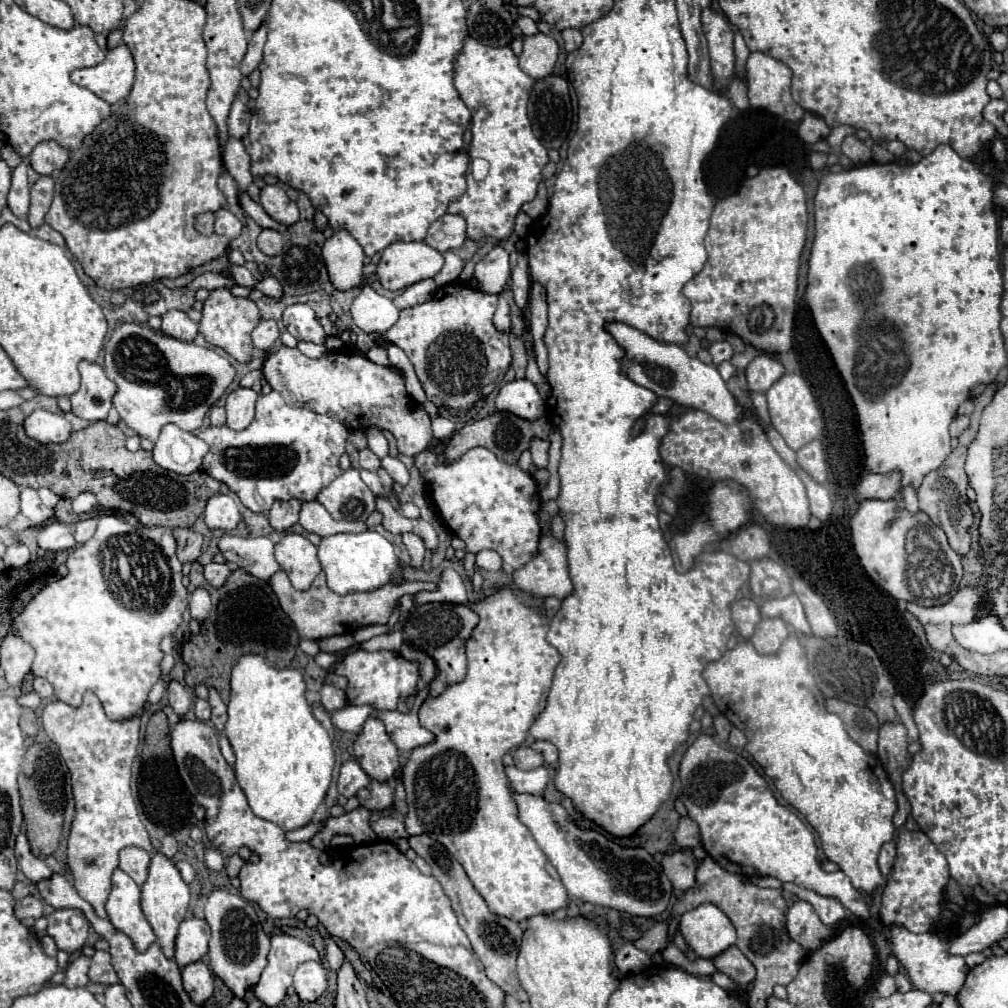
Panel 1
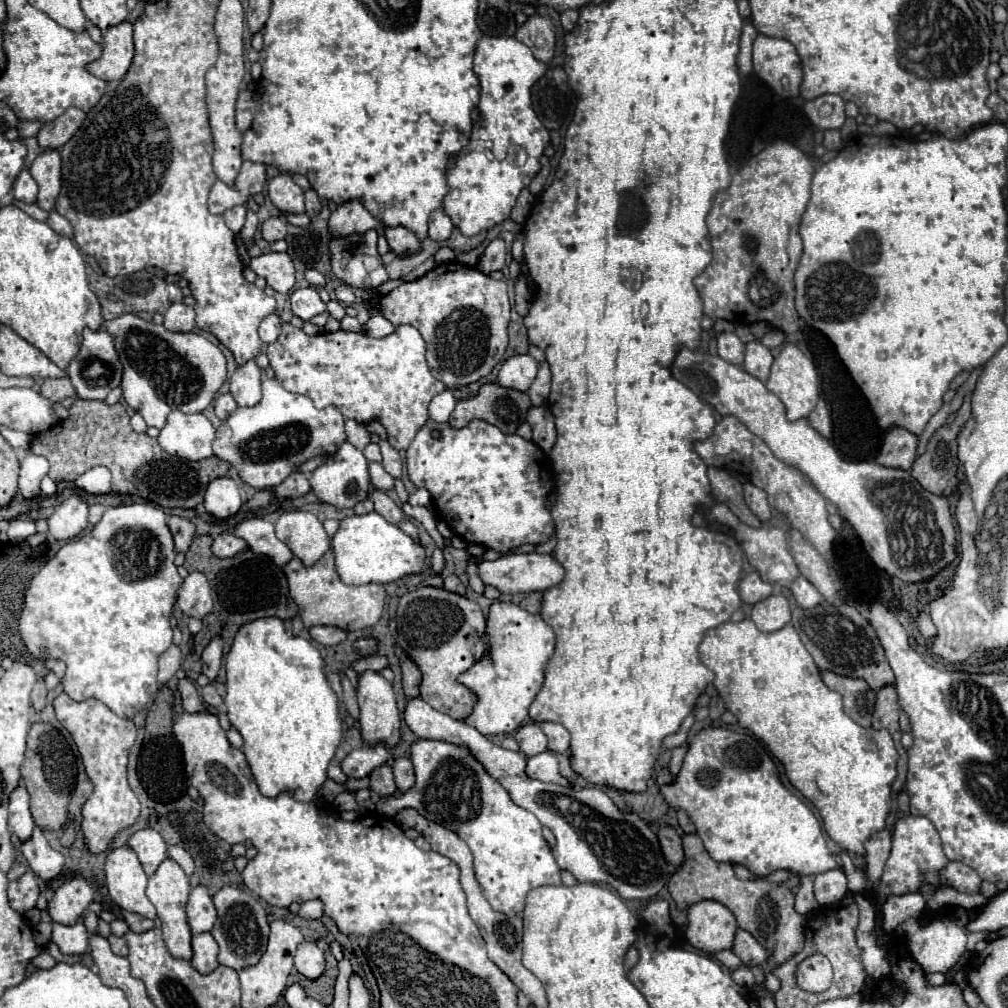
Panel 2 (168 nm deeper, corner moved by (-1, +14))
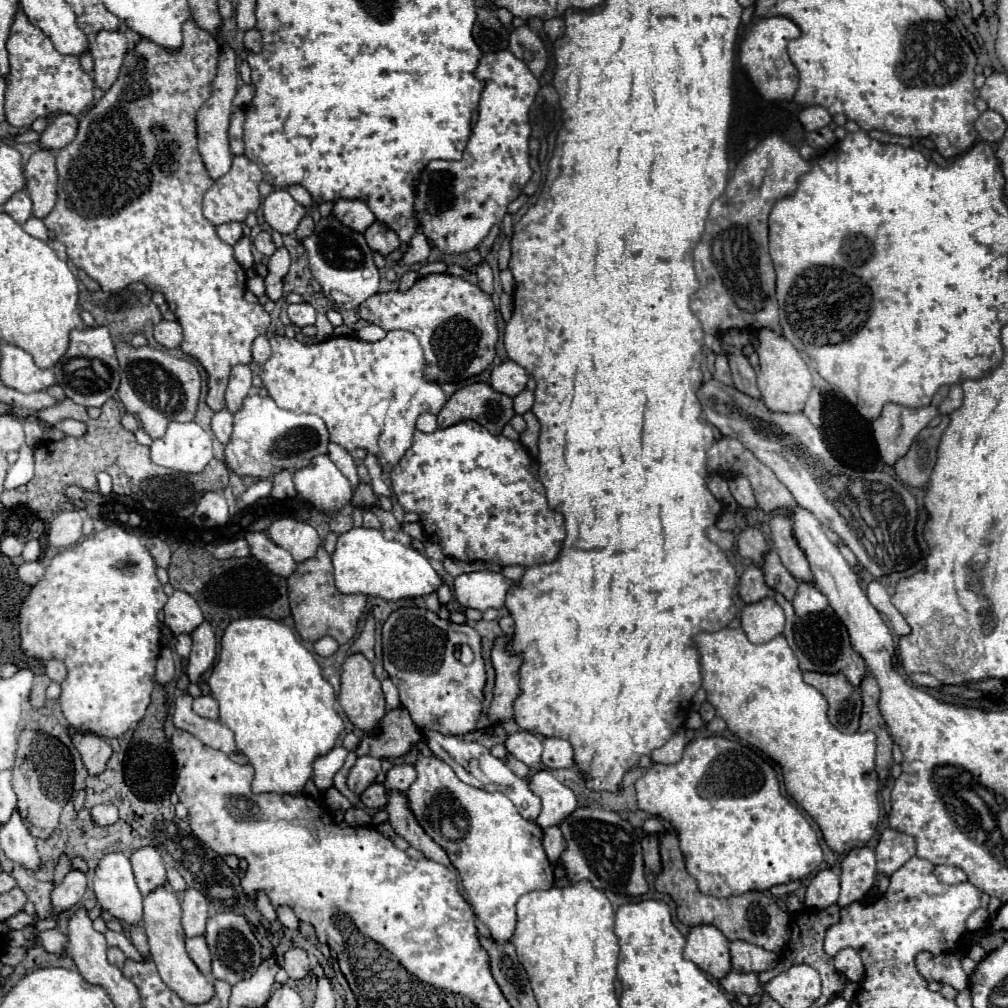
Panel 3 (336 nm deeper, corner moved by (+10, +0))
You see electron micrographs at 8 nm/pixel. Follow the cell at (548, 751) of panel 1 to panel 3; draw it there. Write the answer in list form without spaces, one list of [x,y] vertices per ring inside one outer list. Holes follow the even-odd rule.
[[[544,738],[542,764],[546,768],[572,768],[574,766],[574,748],[568,740],[562,738]]]

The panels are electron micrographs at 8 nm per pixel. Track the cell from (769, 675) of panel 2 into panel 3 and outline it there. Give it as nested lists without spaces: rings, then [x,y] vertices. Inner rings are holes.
[[[722,628],[718,632],[700,632],[694,642],[702,656],[702,688],[706,690],[708,702],[716,708],[716,714],[728,724],[728,730],[782,766],[786,792],[814,818],[826,844],[834,852],[850,852],[852,848],[866,846],[876,832],[880,816],[874,732],[844,734],[828,722],[826,698],[804,682],[798,660],[782,634],[764,644],[752,644],[742,628]]]

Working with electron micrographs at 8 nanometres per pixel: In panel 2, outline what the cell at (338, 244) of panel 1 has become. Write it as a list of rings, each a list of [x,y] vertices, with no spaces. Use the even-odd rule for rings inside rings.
[[[361,202],[341,204],[329,218],[331,238],[345,238],[351,234],[365,234],[367,230],[379,228],[379,222],[363,208]]]

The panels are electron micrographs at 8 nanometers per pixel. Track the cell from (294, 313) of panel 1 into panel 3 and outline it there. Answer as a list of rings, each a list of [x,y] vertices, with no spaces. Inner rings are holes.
[[[308,302],[290,304],[290,306],[288,306],[288,316],[290,316],[292,324],[296,324],[296,326],[300,326],[300,328],[316,322],[316,310],[314,310]]]

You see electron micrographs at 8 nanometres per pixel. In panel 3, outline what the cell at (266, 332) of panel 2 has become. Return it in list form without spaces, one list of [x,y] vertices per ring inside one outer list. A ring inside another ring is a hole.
[[[258,336],[252,344],[252,358],[256,364],[264,364],[270,358],[270,344],[266,336]]]

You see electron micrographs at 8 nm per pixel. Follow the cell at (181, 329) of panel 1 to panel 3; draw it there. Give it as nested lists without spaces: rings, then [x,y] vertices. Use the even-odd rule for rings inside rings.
[[[162,320],[154,326],[154,338],[160,346],[164,346],[168,350],[174,350],[182,342],[182,326],[178,322]]]

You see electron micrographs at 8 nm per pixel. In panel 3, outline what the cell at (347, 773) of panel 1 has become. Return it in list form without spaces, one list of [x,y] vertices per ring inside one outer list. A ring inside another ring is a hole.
[[[360,756],[348,774],[348,788],[354,794],[362,794],[368,786],[376,782],[378,774],[380,774],[380,760],[372,756]]]

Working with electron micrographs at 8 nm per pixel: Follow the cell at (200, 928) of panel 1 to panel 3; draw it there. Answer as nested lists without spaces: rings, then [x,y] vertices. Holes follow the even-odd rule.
[[[188,888],[182,900],[182,926],[188,938],[206,932],[208,920],[208,898],[196,888]]]

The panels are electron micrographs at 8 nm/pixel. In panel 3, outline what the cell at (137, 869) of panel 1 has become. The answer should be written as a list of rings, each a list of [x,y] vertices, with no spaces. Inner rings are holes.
[[[144,846],[130,856],[136,884],[144,896],[160,886],[166,886],[166,866],[160,852],[152,846]]]

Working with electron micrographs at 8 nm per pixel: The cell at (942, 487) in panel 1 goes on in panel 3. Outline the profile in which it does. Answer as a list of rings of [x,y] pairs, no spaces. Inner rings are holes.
[[[942,416],[942,422],[938,426],[922,428],[916,440],[912,442],[910,450],[896,460],[894,470],[904,484],[914,488],[928,484],[928,476],[932,474],[932,468],[936,464],[936,448],[946,426],[948,416]]]

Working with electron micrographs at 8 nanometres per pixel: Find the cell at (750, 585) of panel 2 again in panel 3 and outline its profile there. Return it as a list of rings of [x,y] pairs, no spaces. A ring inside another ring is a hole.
[[[756,564],[748,566],[740,578],[740,598],[750,604],[766,596],[770,596],[770,588],[764,582],[764,572]]]

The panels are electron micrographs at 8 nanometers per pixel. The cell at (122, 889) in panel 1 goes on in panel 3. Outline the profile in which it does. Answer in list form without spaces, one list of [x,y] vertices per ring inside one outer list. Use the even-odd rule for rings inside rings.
[[[122,852],[106,854],[94,872],[94,894],[104,910],[122,922],[142,920],[142,894],[134,882],[130,858]]]

